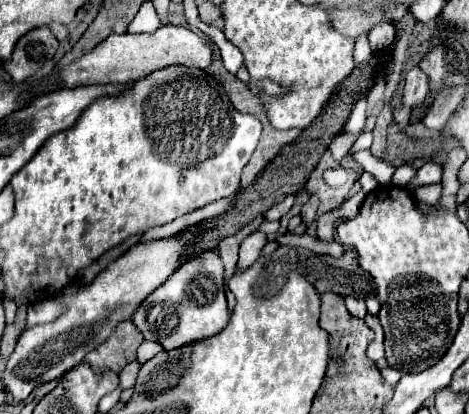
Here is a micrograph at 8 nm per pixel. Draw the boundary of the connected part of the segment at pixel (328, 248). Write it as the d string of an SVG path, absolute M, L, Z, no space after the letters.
M286 233L282 237L278 237L280 245L294 245L294 247L304 247L310 249L318 255L330 255L330 257L340 257L344 253L345 248L340 241L332 239L332 241L322 241L318 237L310 237L308 233L304 235L294 235L294 233Z

